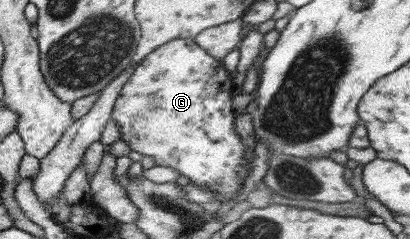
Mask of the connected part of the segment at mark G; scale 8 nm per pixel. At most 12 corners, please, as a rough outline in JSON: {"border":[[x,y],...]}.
{"border":[[193,38],[136,65],[111,119],[228,200],[251,167],[231,74]]}

